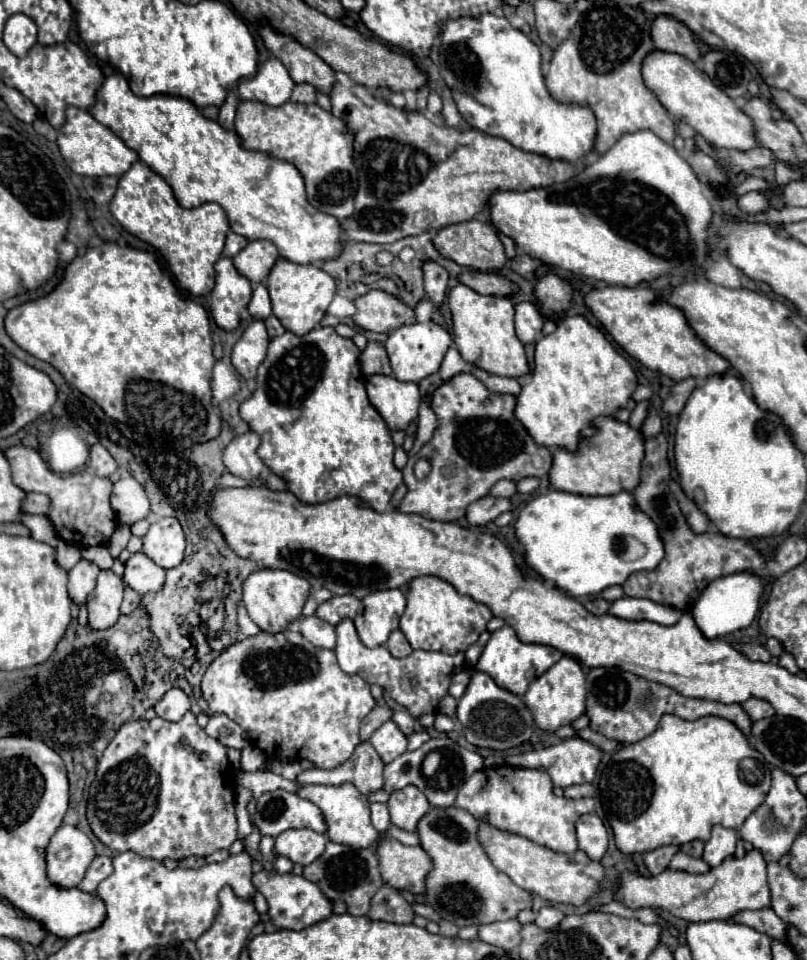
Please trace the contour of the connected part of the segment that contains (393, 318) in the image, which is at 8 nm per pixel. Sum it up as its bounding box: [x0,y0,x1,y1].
[352,289,416,333]

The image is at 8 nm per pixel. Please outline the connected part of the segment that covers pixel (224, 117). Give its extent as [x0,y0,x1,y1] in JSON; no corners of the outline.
[218,89,240,129]

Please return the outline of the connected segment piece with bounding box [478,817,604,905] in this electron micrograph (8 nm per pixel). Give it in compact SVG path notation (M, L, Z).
M486 817L478 819L478 841L482 843L482 847L486 847L490 861L500 871L504 871L518 887L548 901L582 905L600 887L600 881L604 877L604 867L598 861L592 861L584 851L556 853L522 835L494 827Z

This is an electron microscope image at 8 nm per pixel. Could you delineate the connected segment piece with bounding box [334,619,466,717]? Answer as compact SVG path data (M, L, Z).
M342 619L334 629L336 629L336 637L338 637L334 653L336 653L340 669L344 673L360 675L370 685L372 683L380 685L382 689L386 689L390 693L390 697L396 703L404 705L412 717L420 717L424 713L436 711L438 701L448 693L448 685L450 685L450 679L454 677L454 673L462 671L466 667L464 653L446 655L446 653L438 653L438 651L412 651L408 657L396 659L388 653L388 649L384 645L368 649L358 639L352 619Z

